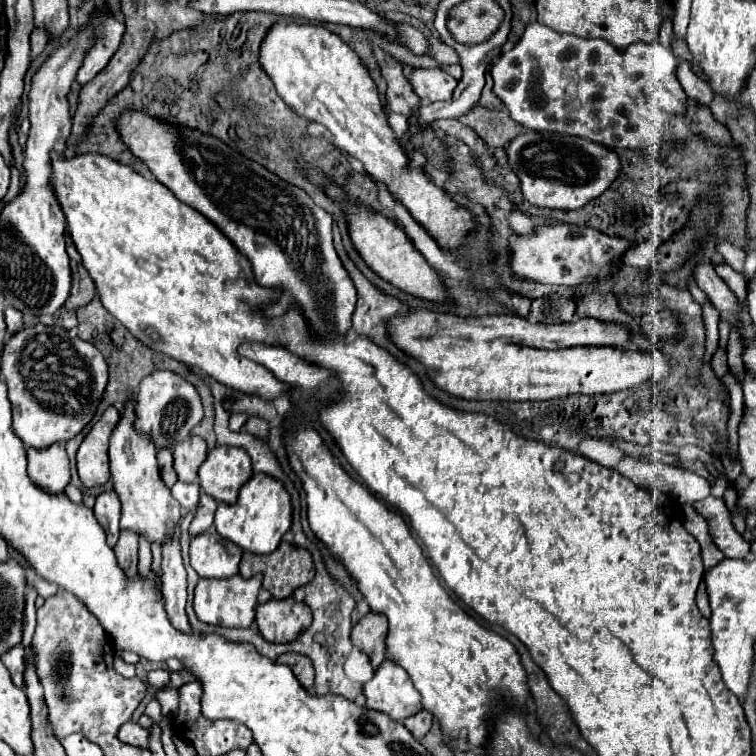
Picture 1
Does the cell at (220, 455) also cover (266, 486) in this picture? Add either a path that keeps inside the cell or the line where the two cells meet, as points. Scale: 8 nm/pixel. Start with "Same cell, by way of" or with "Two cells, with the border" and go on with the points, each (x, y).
Two cells, with the border (218, 503), (228, 505), (236, 504), (236, 501), (239, 497), (240, 489), (255, 475), (255, 473)

